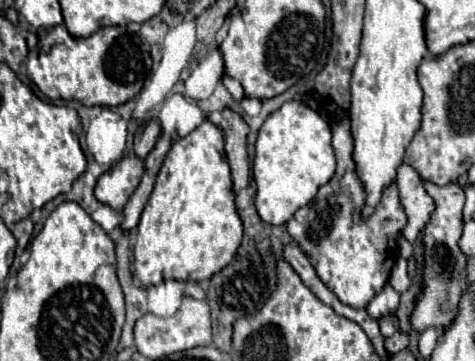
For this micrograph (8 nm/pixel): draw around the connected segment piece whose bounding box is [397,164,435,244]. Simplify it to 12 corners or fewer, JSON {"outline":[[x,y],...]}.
{"outline":[[397,168],[401,202],[409,216],[403,236],[413,244],[431,218],[435,202],[417,170]]}

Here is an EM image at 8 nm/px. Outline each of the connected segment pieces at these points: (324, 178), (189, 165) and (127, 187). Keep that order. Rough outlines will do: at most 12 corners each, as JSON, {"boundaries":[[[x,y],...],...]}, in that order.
{"boundaries":[[[285,102],[251,167],[261,220],[281,226],[335,174],[329,122]],[[223,132],[167,152],[137,224],[133,275],[207,280],[243,222]],[[125,156],[99,178],[99,202],[121,210],[141,182],[143,158]]]}

